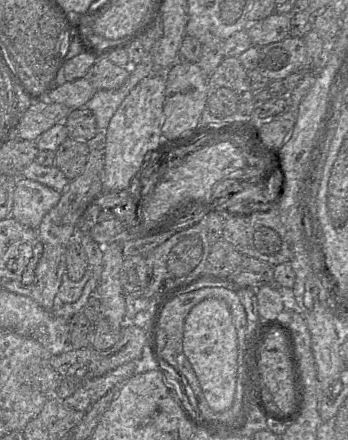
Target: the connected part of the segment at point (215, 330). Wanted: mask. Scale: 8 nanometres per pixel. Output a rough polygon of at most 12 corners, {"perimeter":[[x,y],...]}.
{"perimeter":[[227,303],[184,321],[183,351],[215,412],[231,408],[238,337]]}

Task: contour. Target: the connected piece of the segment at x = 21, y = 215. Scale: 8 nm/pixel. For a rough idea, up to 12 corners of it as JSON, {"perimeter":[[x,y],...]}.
{"perimeter":[[17,177],[10,216],[36,230],[61,193]]}

